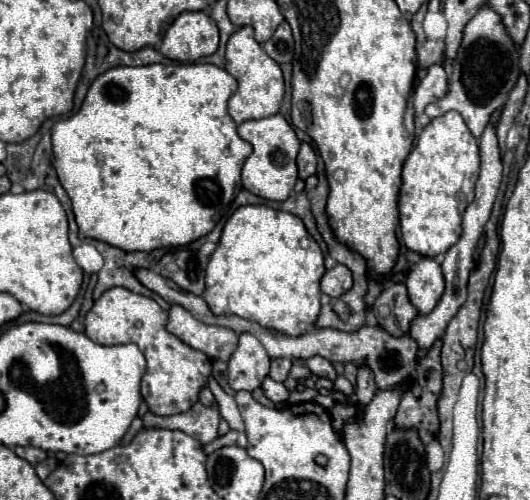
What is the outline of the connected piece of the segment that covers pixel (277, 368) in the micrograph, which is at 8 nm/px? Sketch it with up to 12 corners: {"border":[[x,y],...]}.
{"border":[[271,359],[269,377],[285,381],[289,377],[291,359]]}

